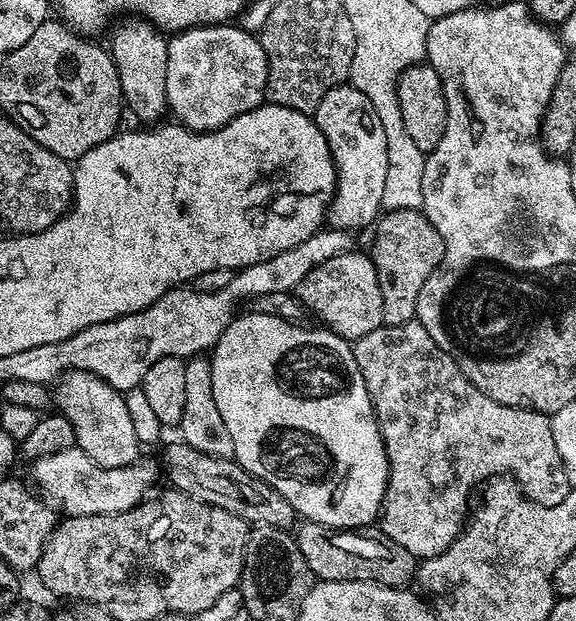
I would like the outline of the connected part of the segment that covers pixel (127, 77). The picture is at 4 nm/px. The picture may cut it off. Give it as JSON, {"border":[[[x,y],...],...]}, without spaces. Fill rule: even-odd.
{"border":[[[123,17],[110,28],[109,39],[110,35],[109,54],[121,81],[126,110],[130,114],[132,111],[143,122],[140,124],[158,124],[164,118],[162,115],[166,116],[169,111],[165,93],[165,68],[169,65],[169,53],[164,32],[146,19]]]}

